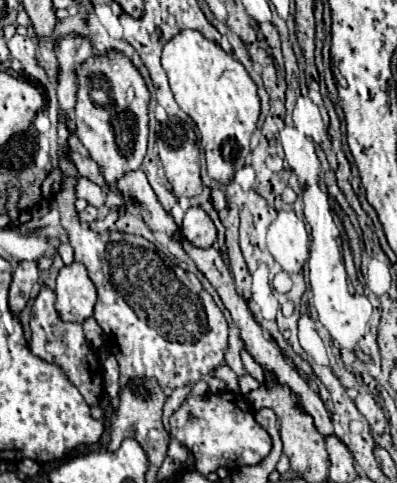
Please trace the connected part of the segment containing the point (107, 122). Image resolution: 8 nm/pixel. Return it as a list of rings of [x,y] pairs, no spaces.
[[[122,54],[96,56],[84,62],[78,70],[78,102],[74,110],[76,136],[88,148],[92,160],[100,164],[104,180],[108,180],[108,192],[120,196],[112,188],[116,176],[134,172],[140,168],[146,154],[148,138],[148,88],[140,72]]]

